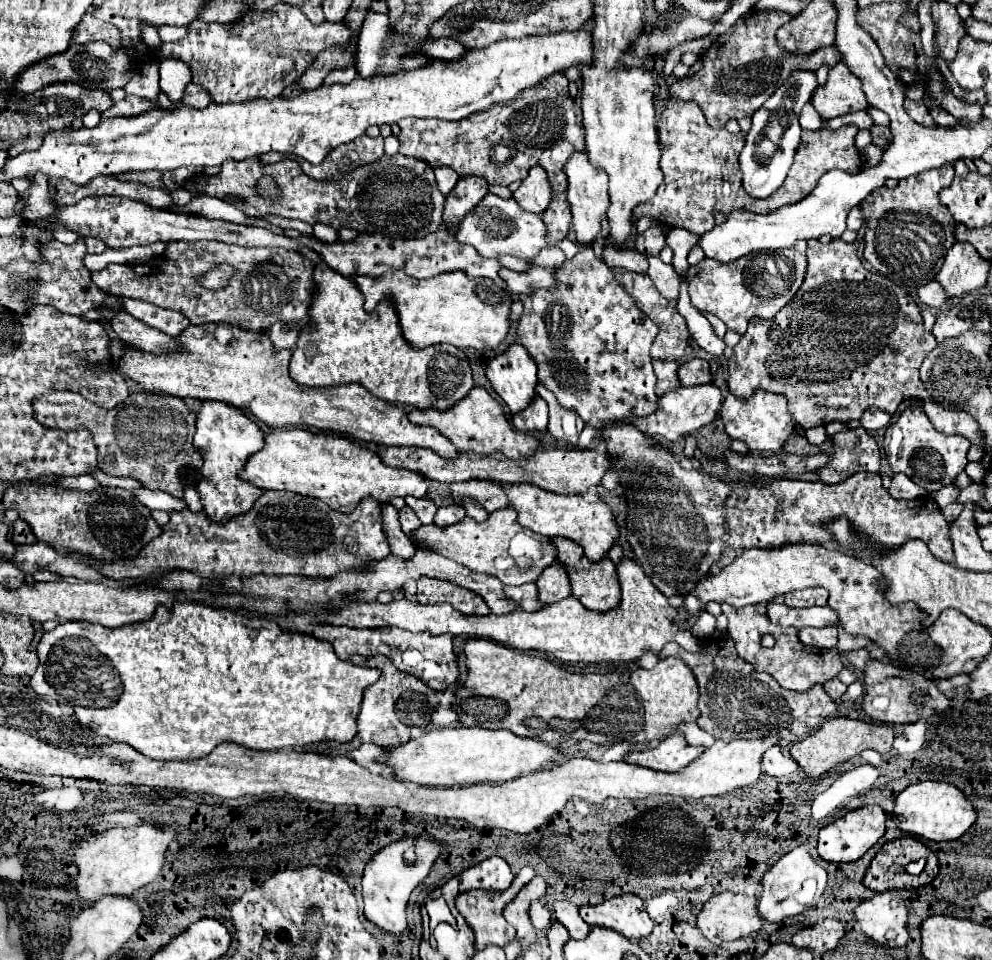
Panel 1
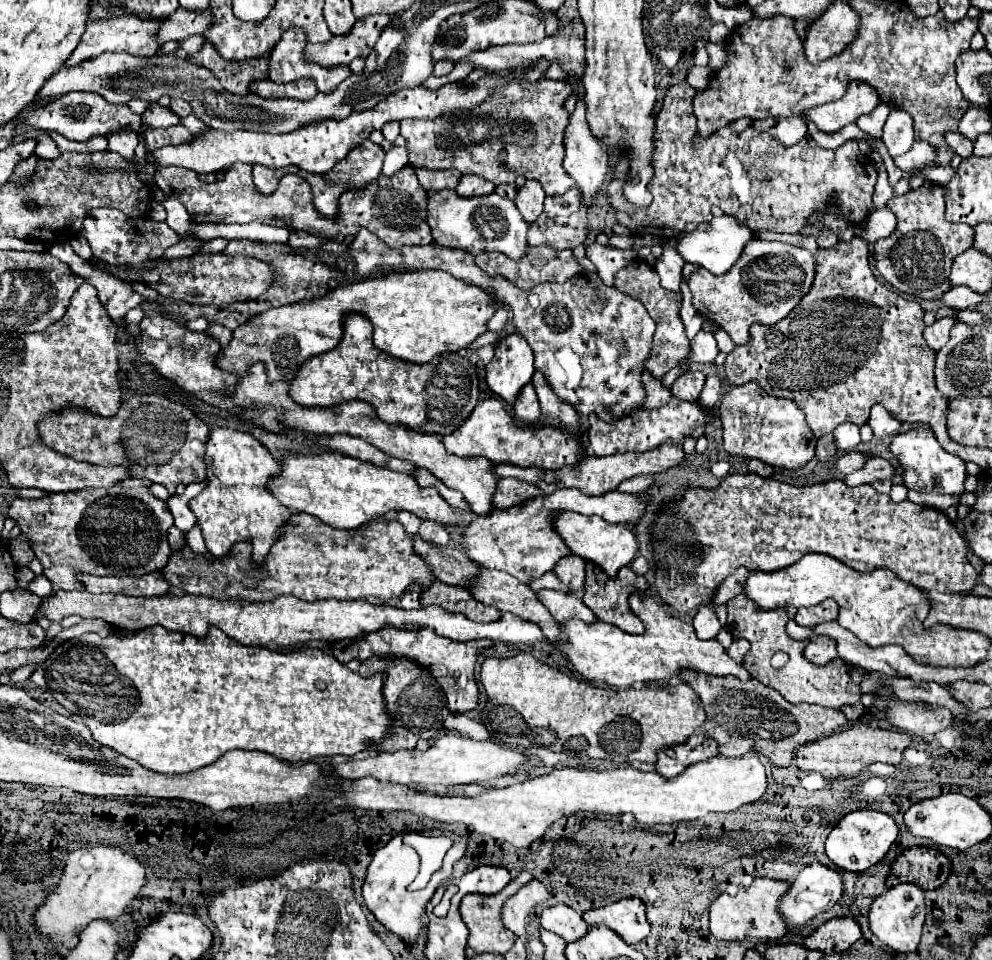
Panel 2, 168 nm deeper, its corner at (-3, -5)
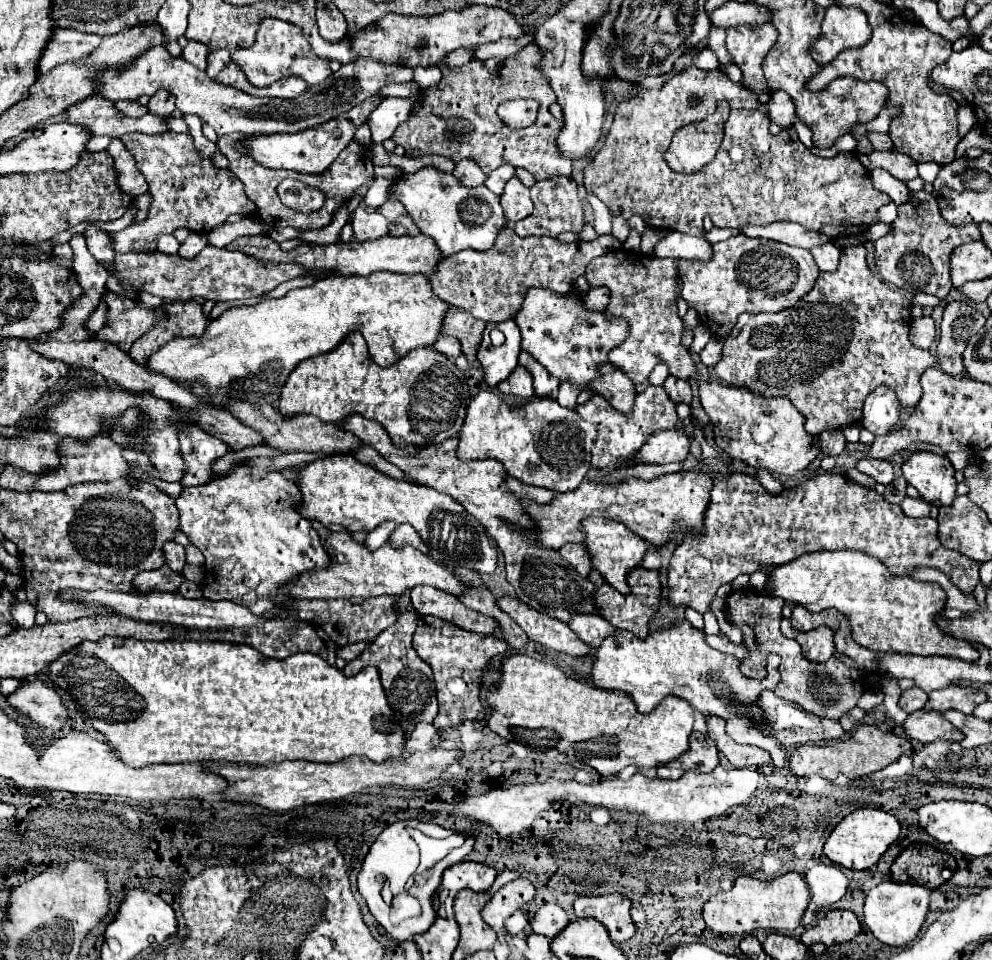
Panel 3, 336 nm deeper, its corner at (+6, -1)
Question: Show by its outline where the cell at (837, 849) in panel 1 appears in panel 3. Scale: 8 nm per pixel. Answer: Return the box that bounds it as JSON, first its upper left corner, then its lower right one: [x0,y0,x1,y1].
[823,808,899,870]

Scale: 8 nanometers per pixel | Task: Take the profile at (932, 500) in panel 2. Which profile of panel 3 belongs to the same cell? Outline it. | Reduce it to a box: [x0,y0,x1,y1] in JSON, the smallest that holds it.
[883,476,907,504]

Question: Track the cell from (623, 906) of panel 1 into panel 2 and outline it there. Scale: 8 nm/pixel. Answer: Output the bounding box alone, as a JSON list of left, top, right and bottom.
[582,898,650,944]

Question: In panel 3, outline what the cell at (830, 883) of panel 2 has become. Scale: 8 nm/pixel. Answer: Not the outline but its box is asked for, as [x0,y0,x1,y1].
[803,864,849,922]

